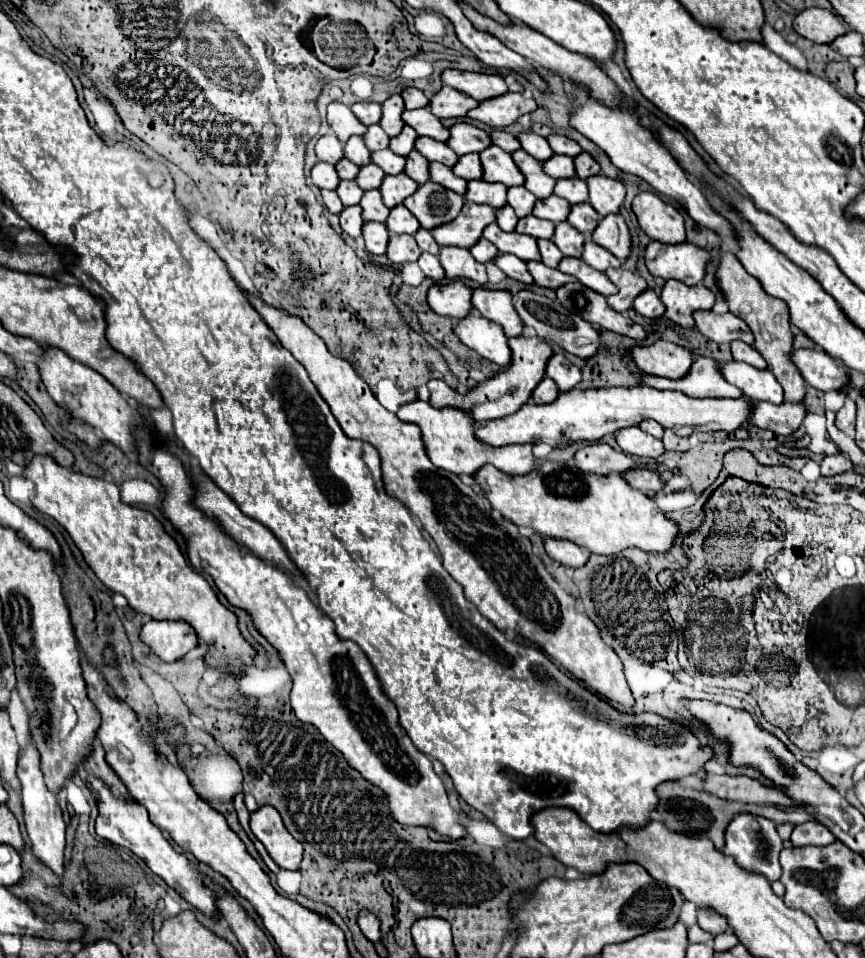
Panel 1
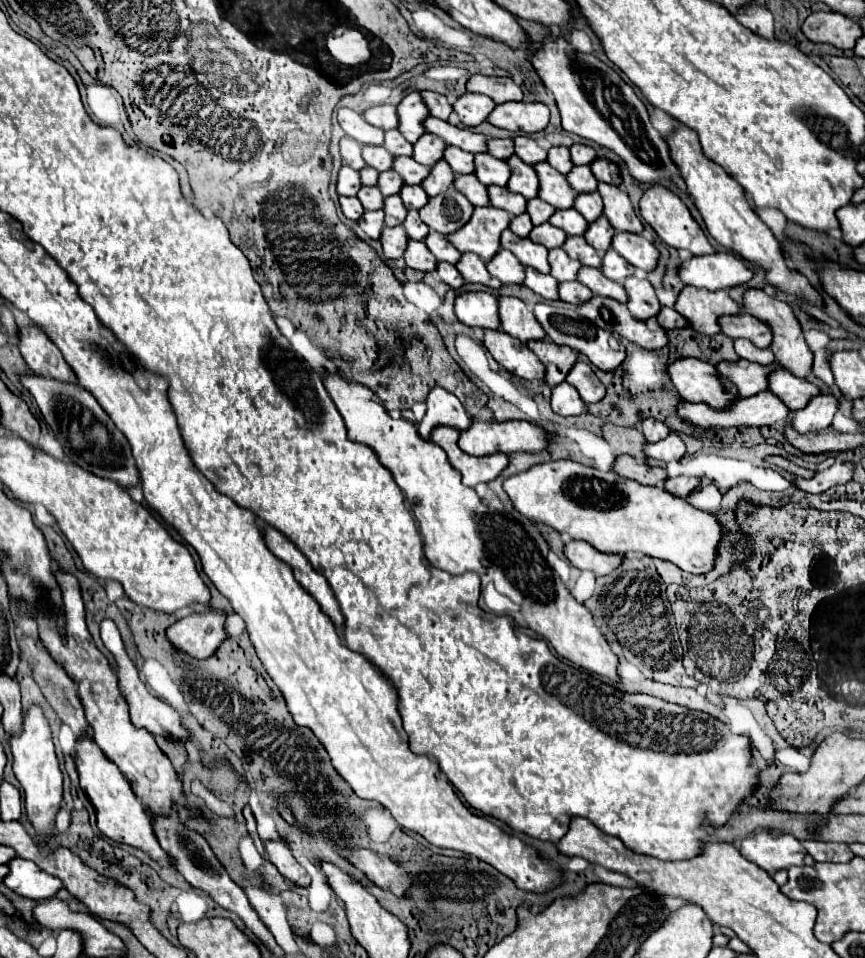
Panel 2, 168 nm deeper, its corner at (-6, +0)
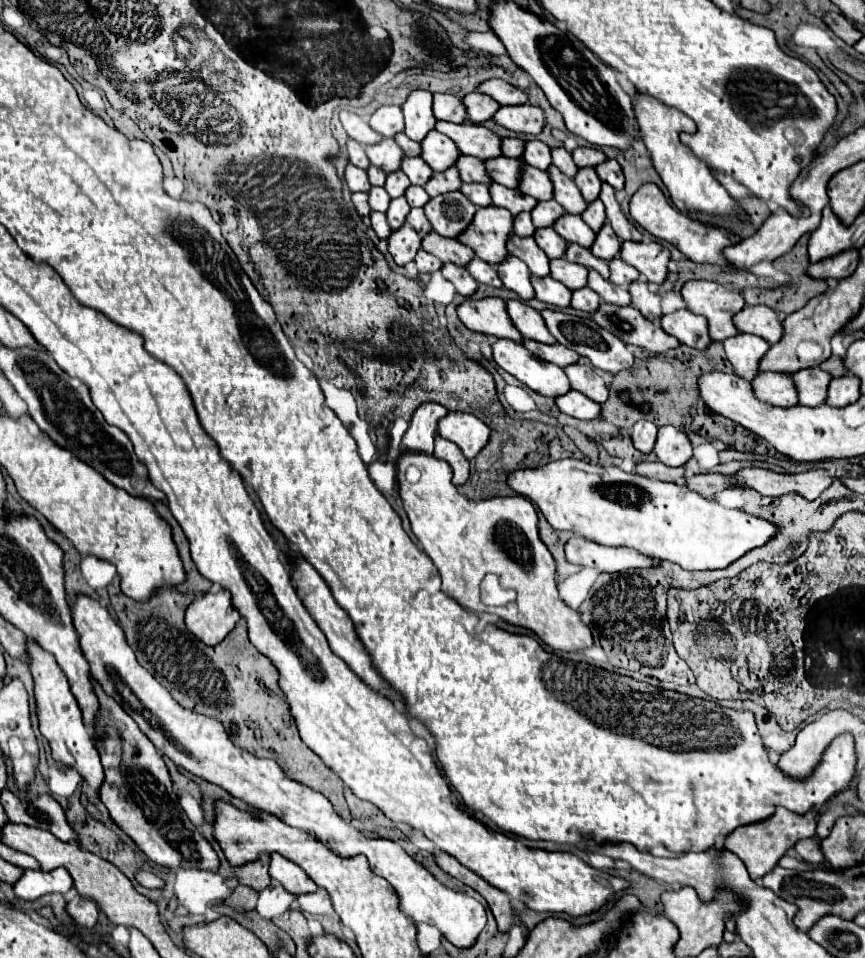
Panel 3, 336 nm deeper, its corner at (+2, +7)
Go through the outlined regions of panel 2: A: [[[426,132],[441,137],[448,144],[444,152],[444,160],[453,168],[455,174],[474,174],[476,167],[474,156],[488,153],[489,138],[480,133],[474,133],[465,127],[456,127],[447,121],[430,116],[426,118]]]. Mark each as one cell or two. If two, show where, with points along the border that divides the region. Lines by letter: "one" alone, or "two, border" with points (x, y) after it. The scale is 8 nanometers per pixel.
A: two, border (448, 146), (457, 146), (470, 152), (473, 156)

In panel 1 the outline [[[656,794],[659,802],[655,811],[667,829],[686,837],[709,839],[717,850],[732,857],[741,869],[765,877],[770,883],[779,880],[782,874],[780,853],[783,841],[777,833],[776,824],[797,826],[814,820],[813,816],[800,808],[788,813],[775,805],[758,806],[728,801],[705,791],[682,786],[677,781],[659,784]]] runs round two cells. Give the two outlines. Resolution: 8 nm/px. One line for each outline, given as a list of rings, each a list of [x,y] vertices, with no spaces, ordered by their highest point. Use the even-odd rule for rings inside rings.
[[[667,781],[659,784],[658,788],[656,788],[656,794],[657,798],[659,798],[659,802],[658,805],[656,805],[655,811],[657,811],[659,819],[661,819],[663,825],[666,825],[667,829],[686,837],[709,839],[709,841],[713,842],[713,846],[716,847],[717,850],[720,850],[720,852],[724,849],[724,833],[727,824],[729,824],[729,821],[731,821],[736,813],[754,813],[771,819],[771,821],[776,824],[790,823],[794,826],[805,823],[805,821],[814,820],[813,816],[803,812],[803,809],[800,808],[788,813],[779,808],[777,809],[775,805],[764,804],[758,806],[728,801],[705,791],[697,791],[697,789],[682,786],[677,781]]]
[[[749,812],[736,813],[727,824],[724,841],[722,853],[732,857],[741,869],[765,877],[770,883],[780,879],[782,874],[780,853],[783,841],[777,833],[776,823],[771,819]]]

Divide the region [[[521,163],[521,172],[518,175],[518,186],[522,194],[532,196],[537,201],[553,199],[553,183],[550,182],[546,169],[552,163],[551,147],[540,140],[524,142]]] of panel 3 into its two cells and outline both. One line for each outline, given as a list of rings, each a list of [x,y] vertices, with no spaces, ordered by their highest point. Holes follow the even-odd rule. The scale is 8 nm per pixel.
[[[531,139],[524,142],[522,157],[530,166],[546,171],[548,166],[552,163],[551,147],[540,140]]]
[[[523,157],[518,158],[521,163],[521,172],[518,175],[518,186],[522,194],[532,196],[537,201],[553,199],[553,183],[550,182],[549,174],[539,170],[525,162]]]

